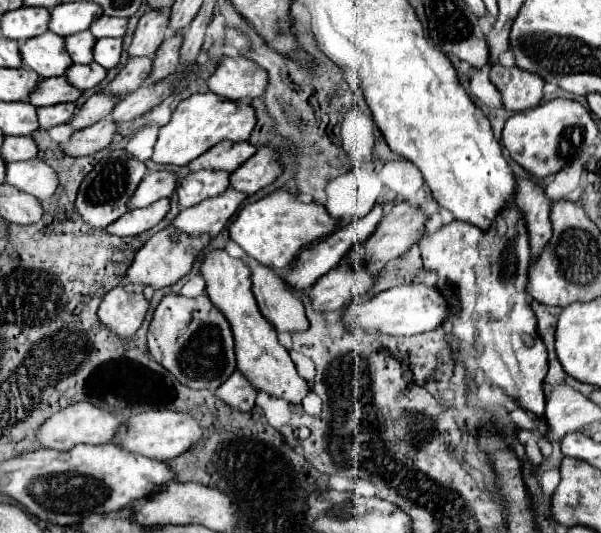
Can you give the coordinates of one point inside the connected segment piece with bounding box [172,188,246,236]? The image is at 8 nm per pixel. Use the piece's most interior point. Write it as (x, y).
(211, 216)

